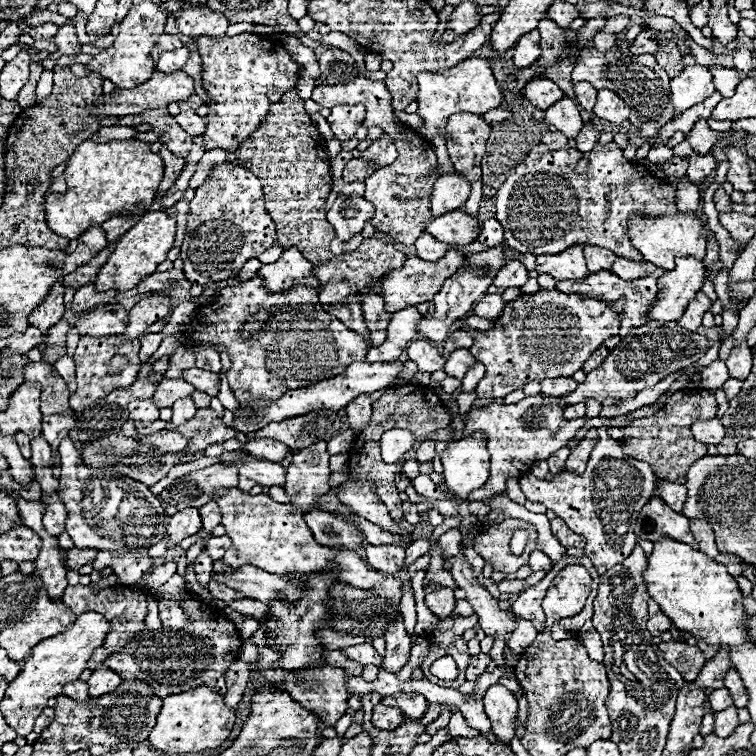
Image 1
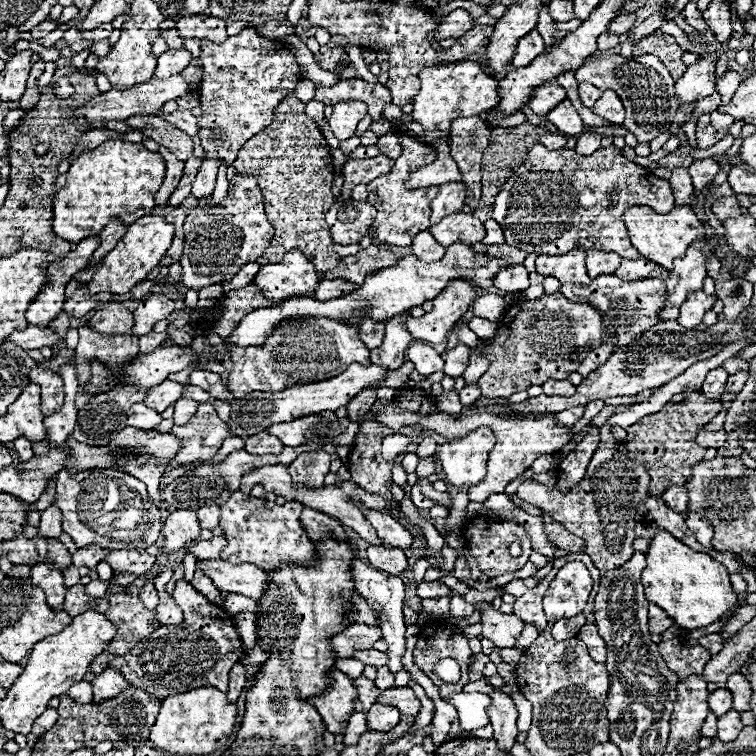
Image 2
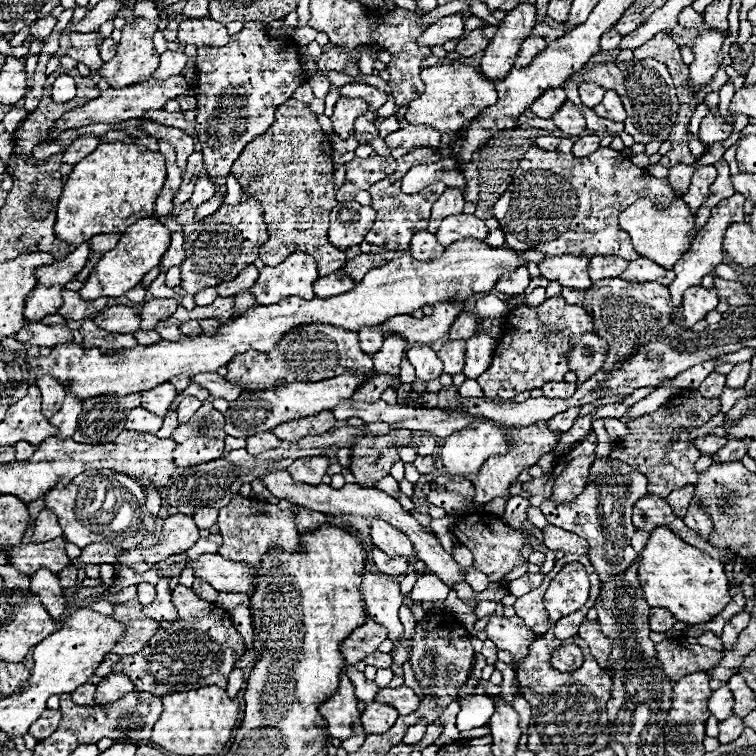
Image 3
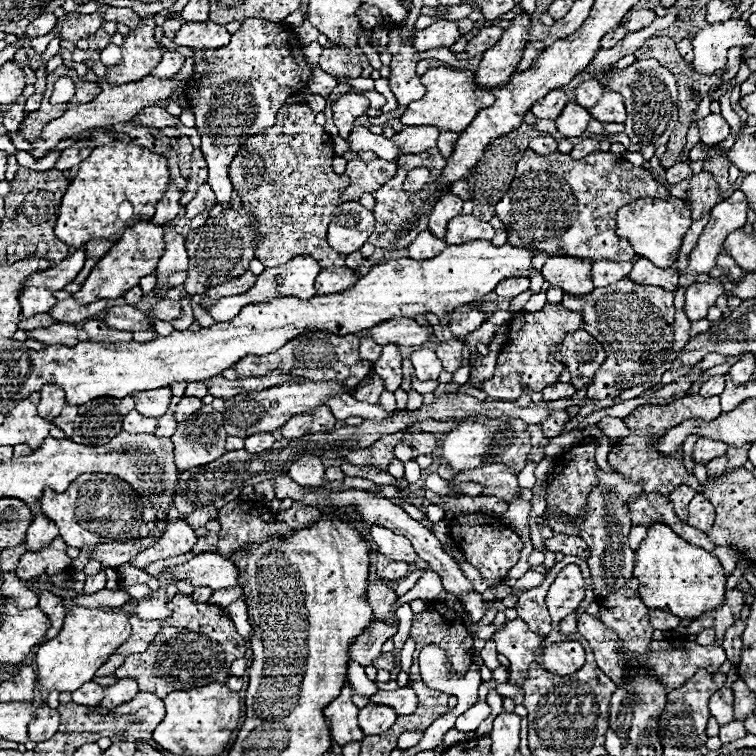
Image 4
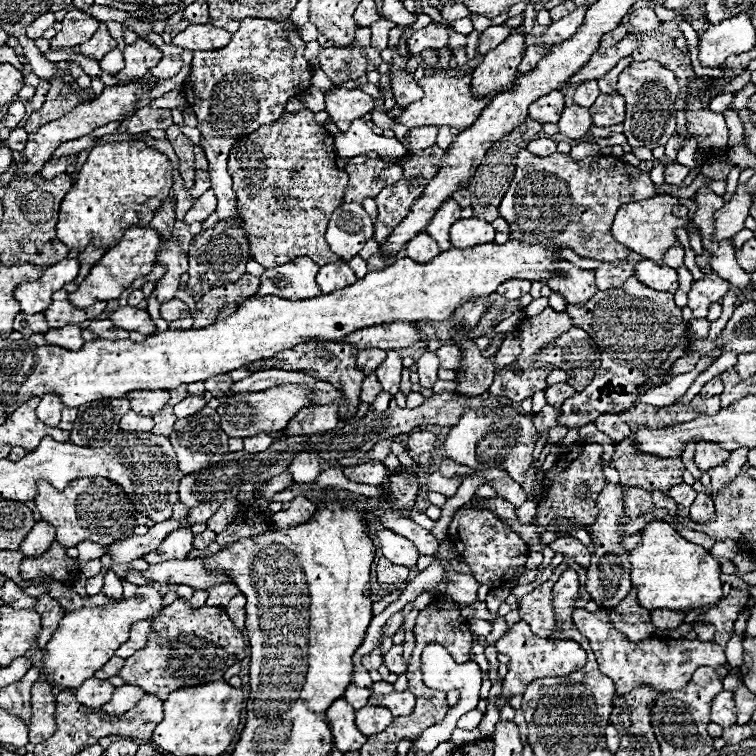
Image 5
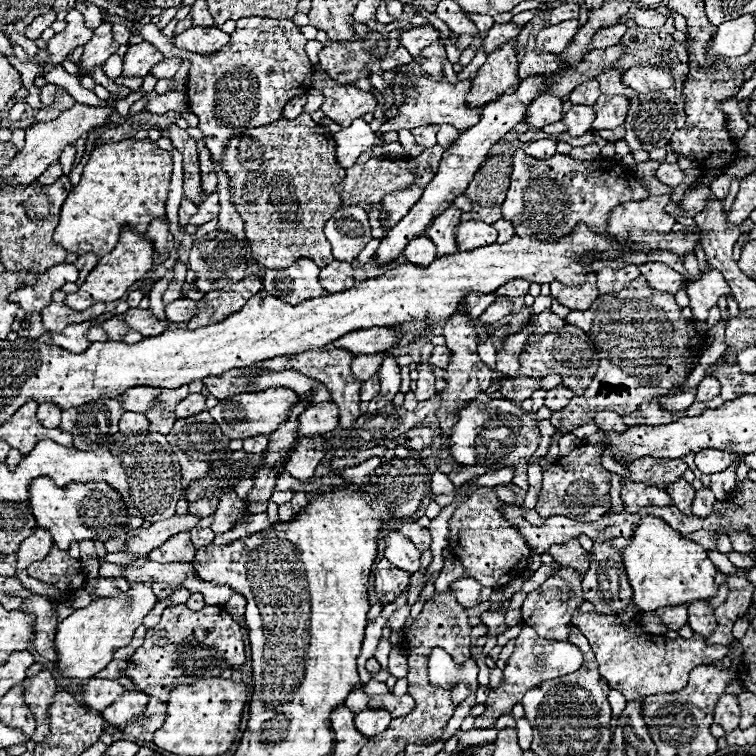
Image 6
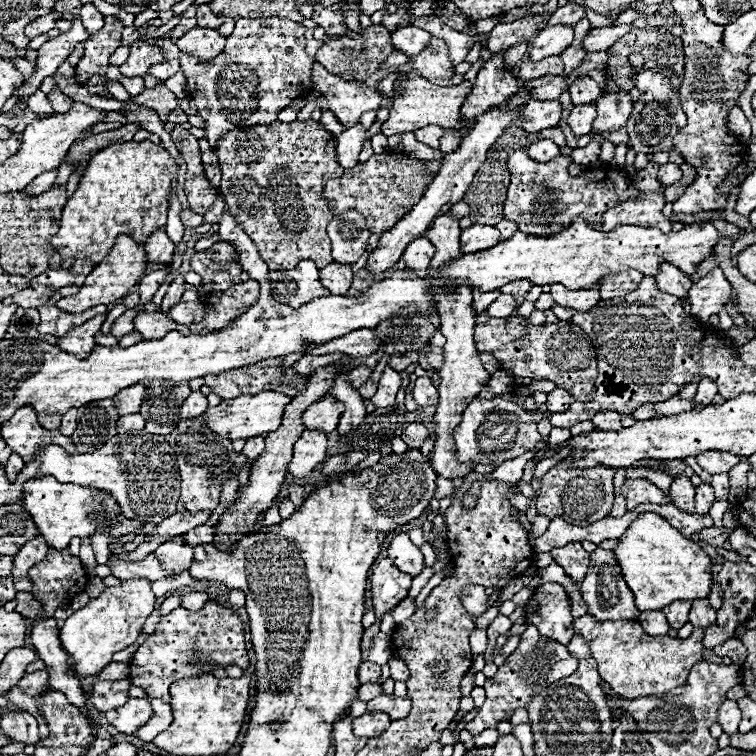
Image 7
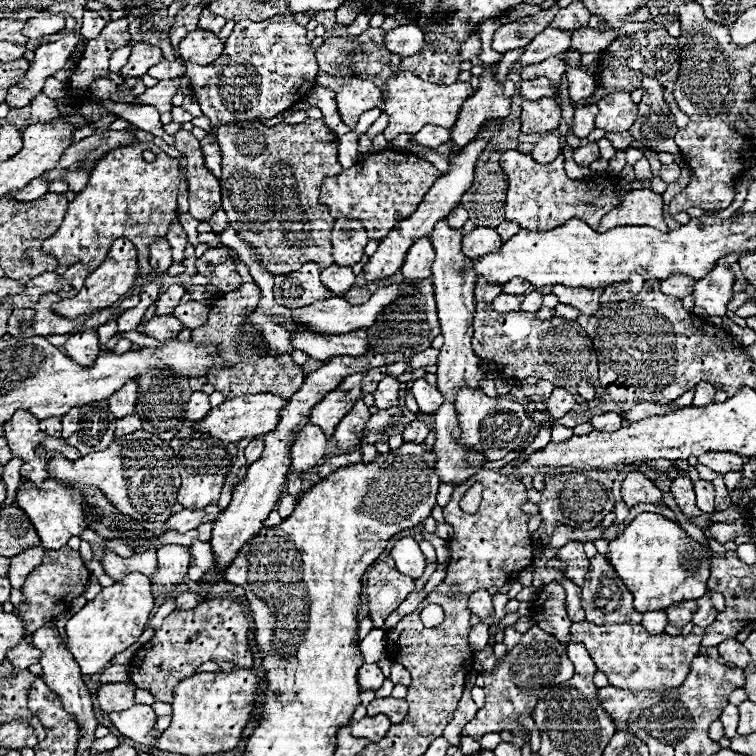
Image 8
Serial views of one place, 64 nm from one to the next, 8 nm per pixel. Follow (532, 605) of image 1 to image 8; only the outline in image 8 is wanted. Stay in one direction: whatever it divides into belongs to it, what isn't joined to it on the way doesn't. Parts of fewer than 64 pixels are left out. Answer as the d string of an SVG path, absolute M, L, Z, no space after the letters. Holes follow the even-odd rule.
M548 582L532 602L532 622L560 642L570 642L570 618L566 614L566 592L560 582Z

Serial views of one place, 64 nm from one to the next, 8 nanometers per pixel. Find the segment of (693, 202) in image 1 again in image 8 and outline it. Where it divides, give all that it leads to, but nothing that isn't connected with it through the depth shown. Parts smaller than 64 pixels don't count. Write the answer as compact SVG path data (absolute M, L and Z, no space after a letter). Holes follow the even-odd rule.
M662 164L662 168L660 168L660 178L662 178L666 184L676 182L678 176L680 176L680 168L678 168L676 164Z

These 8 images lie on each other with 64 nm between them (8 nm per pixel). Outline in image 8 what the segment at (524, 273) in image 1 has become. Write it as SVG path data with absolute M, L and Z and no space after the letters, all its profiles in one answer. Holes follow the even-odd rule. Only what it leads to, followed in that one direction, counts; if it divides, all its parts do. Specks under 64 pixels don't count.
M514 278L512 282L506 282L506 284L502 286L502 292L504 292L504 294L516 294L516 296L520 296L520 294L524 294L528 288L530 288L530 282L524 282L522 278Z

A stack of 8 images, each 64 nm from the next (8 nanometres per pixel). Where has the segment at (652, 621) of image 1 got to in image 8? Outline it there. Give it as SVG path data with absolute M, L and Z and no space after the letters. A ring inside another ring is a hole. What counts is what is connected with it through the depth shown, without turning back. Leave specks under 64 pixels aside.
M678 602L674 606L668 606L664 612L668 614L668 620L670 620L672 626L682 628L688 622L692 622L692 616L694 616L696 610L698 610L696 602Z

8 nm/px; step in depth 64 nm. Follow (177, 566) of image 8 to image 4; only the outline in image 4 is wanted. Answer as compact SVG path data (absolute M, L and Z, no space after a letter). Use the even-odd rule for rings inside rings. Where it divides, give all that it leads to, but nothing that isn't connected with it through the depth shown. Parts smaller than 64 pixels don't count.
M176 520L176 522L168 522L166 532L162 534L162 538L158 540L156 546L142 550L138 556L132 558L132 564L140 570L144 570L148 564L154 564L158 560L166 560L172 556L180 556L192 550L192 546L196 544L196 534L194 530L188 526L186 520Z

